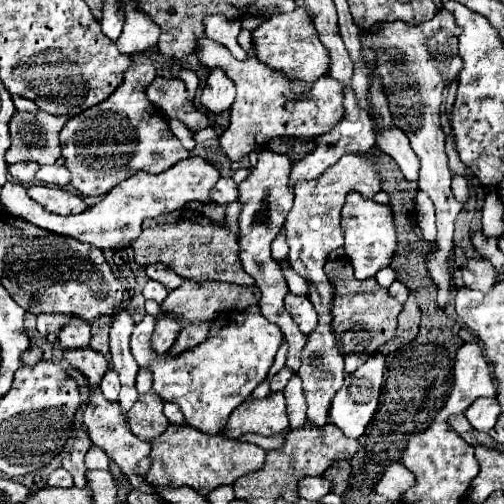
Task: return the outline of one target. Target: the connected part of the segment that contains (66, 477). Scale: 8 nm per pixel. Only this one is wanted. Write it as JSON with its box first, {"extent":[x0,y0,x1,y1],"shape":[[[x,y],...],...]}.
{"extent":[47,469,73,487],"shape":[[[57,469],[51,473],[47,483],[53,487],[73,487],[73,477],[65,469]]]}

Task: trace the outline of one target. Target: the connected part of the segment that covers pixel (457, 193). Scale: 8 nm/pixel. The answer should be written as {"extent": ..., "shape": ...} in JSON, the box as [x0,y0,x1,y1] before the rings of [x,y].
{"extent":[451,175,470,206],"shape":[[[454,175],[451,185],[455,198],[465,206],[470,198],[470,188],[467,180],[461,175]]]}

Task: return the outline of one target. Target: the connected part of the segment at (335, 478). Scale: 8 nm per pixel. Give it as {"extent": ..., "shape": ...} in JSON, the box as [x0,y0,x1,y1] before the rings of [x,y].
{"extent":[323,461,351,495],"shape":[[[339,461],[339,463],[333,463],[325,473],[323,477],[329,479],[333,483],[333,493],[337,495],[343,495],[343,491],[347,489],[347,479],[349,479],[349,473],[351,473],[351,467],[349,467],[349,461]]]}

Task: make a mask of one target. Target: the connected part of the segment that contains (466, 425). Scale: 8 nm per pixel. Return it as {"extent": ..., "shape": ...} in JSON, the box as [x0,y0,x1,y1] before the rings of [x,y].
{"extent":[449,415,473,435],"shape":[[[453,415],[451,419],[449,419],[449,425],[459,433],[459,435],[465,435],[465,433],[469,433],[473,427],[471,427],[471,423],[465,419],[465,415]]]}

